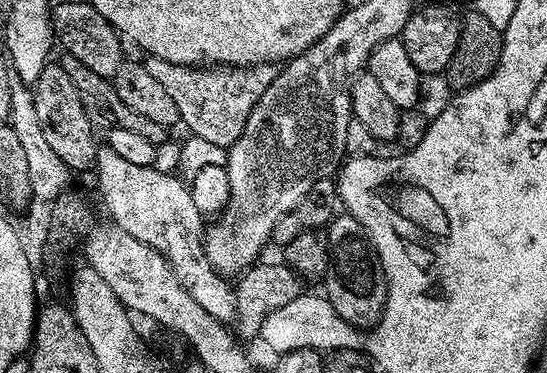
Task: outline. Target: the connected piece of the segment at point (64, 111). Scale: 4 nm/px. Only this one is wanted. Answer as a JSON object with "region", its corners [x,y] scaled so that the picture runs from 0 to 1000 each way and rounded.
{"region":[[[91,164],[82,172],[79,196],[71,196],[66,223],[59,225],[60,268],[64,271],[64,303],[71,303],[71,335],[79,335],[79,359],[86,365],[86,389],[97,394],[97,405],[126,448],[128,461],[155,458],[172,445],[177,432],[177,397],[181,375],[176,373],[170,327],[159,314],[159,292],[152,292],[152,271],[144,260],[144,239],[137,239],[130,206],[112,182],[110,166]]]}

